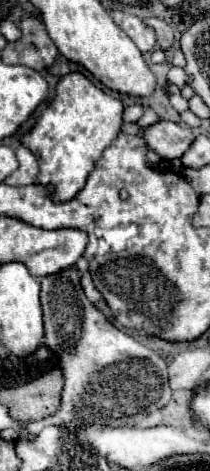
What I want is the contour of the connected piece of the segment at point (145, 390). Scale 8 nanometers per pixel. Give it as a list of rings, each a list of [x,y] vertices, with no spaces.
[[[68,267],[54,275],[42,277],[40,287],[42,287],[40,303],[44,311],[44,341],[46,347],[58,357],[58,367],[62,367],[62,377],[64,377],[60,407],[54,415],[44,419],[46,425],[72,423],[74,427],[82,427],[82,423],[102,423],[108,427],[134,427],[148,413],[158,411],[168,403],[172,391],[168,387],[168,373],[164,359],[156,355],[152,349],[144,347],[134,337],[130,337],[128,333],[116,329],[104,317],[104,313],[100,313],[88,301],[80,285],[76,267]]]

